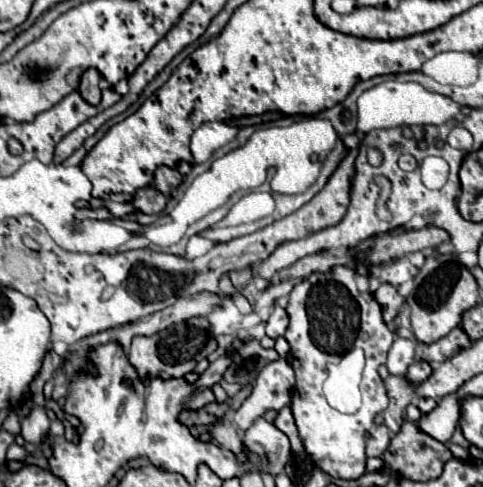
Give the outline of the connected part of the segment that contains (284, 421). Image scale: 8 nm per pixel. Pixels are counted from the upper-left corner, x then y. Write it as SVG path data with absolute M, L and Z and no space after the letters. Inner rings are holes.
M285 405L279 411L279 417L275 419L275 425L291 439L291 447L297 459L301 459L301 455L305 455L305 447L301 447L301 435L297 435L297 427L293 423L293 413L291 413L291 405Z

